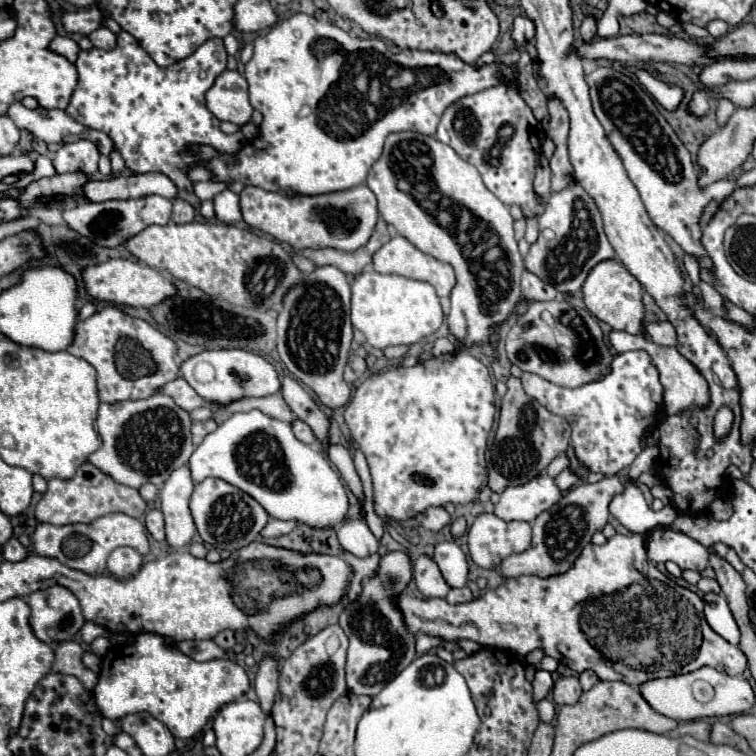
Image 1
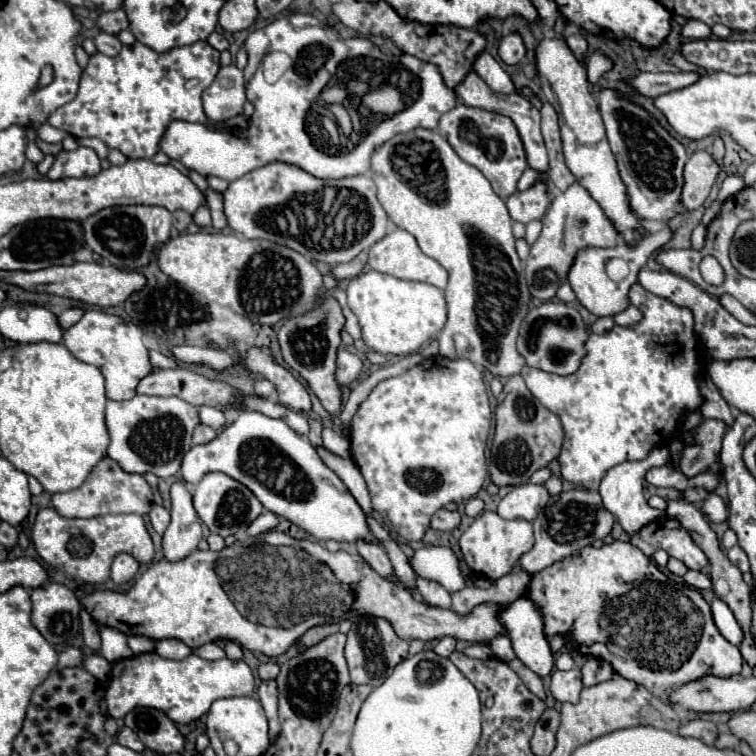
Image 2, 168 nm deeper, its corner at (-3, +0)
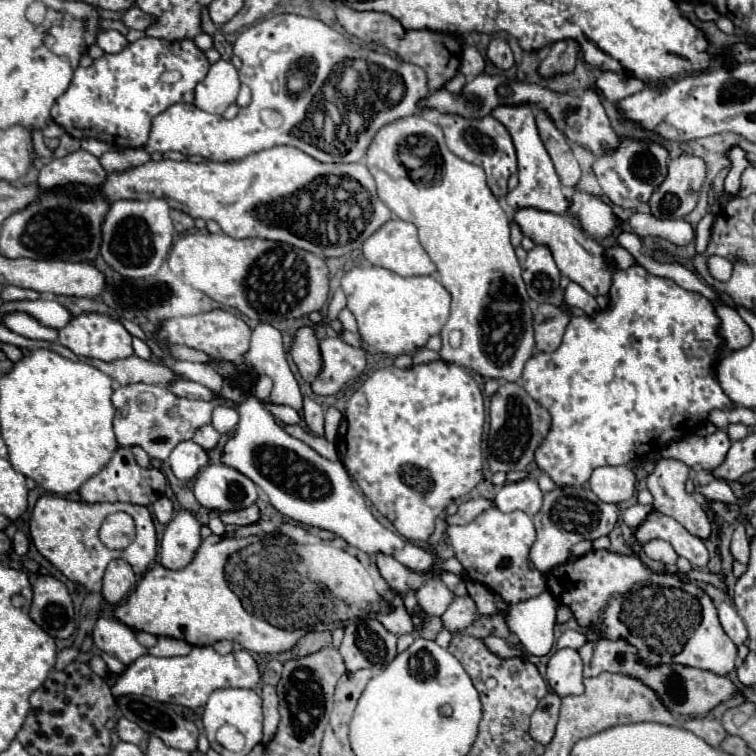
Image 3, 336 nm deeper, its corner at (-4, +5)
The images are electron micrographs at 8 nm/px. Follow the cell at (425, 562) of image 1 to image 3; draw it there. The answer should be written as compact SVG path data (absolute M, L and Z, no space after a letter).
M428 578L426 584L416 590L416 598L426 614L442 616L450 606L454 594L448 590L448 586L440 578Z

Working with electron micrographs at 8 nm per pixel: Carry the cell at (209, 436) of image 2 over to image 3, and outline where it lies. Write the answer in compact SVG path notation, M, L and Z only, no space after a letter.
M206 424L206 426L202 426L202 428L198 428L194 432L194 438L192 440L196 444L200 444L204 450L212 450L218 444L218 440L220 440L220 432L214 426Z

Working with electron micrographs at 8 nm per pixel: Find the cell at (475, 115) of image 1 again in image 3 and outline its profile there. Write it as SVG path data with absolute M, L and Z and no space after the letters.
M442 114L438 118L438 124L444 130L446 146L462 160L482 166L486 172L486 178L488 178L488 186L494 192L494 196L504 198L508 192L508 178L518 170L514 142L512 142L506 126L502 126L502 122L498 122L494 116L458 118L458 114Z

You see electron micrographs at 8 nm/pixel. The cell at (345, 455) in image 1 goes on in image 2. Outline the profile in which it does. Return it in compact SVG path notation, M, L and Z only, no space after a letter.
M323 429L323 447L325 449L329 449L331 453L335 453L335 455L341 455L341 457L351 457L351 451L349 451L349 441L341 435L341 433L337 433L335 429Z

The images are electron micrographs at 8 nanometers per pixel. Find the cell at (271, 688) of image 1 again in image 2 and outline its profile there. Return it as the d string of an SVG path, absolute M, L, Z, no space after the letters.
M263 681L257 689L259 701L265 709L267 721L269 721L269 739L275 741L279 735L279 719L277 719L277 683L275 681Z

